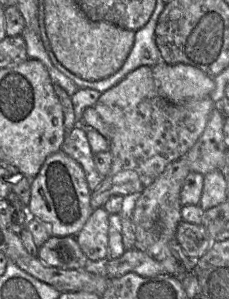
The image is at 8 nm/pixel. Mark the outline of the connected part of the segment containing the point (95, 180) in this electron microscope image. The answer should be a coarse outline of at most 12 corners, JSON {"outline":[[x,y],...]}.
{"outline":[[86,128],[66,133],[61,150],[80,164],[90,191],[103,177],[95,167]]}

